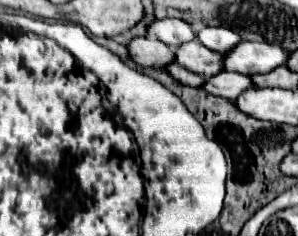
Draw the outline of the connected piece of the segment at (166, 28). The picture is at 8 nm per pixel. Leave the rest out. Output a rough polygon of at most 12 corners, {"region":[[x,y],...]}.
{"region":[[178,18],[154,20],[148,36],[170,50],[194,40],[188,22]]}

